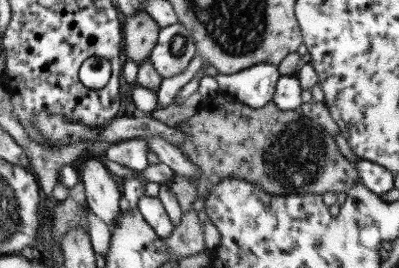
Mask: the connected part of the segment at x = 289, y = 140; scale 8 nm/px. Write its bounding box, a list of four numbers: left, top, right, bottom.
[174,94,359,198]

